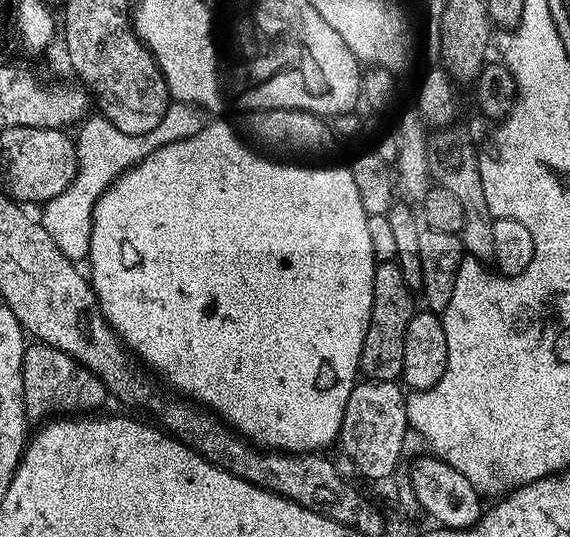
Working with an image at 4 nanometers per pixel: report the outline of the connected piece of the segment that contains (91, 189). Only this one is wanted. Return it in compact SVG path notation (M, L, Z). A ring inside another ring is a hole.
M169 102L168 112L150 129L150 133L141 135L127 135L99 113L92 113L79 124L75 132L76 144L76 176L58 197L43 204L42 213L39 212L40 224L54 237L54 245L62 249L62 253L70 260L84 261L88 258L90 245L90 229L92 228L92 210L98 197L129 167L141 163L147 155L154 153L162 145L170 145L174 141L182 141L203 129L206 122L205 112L190 103Z

